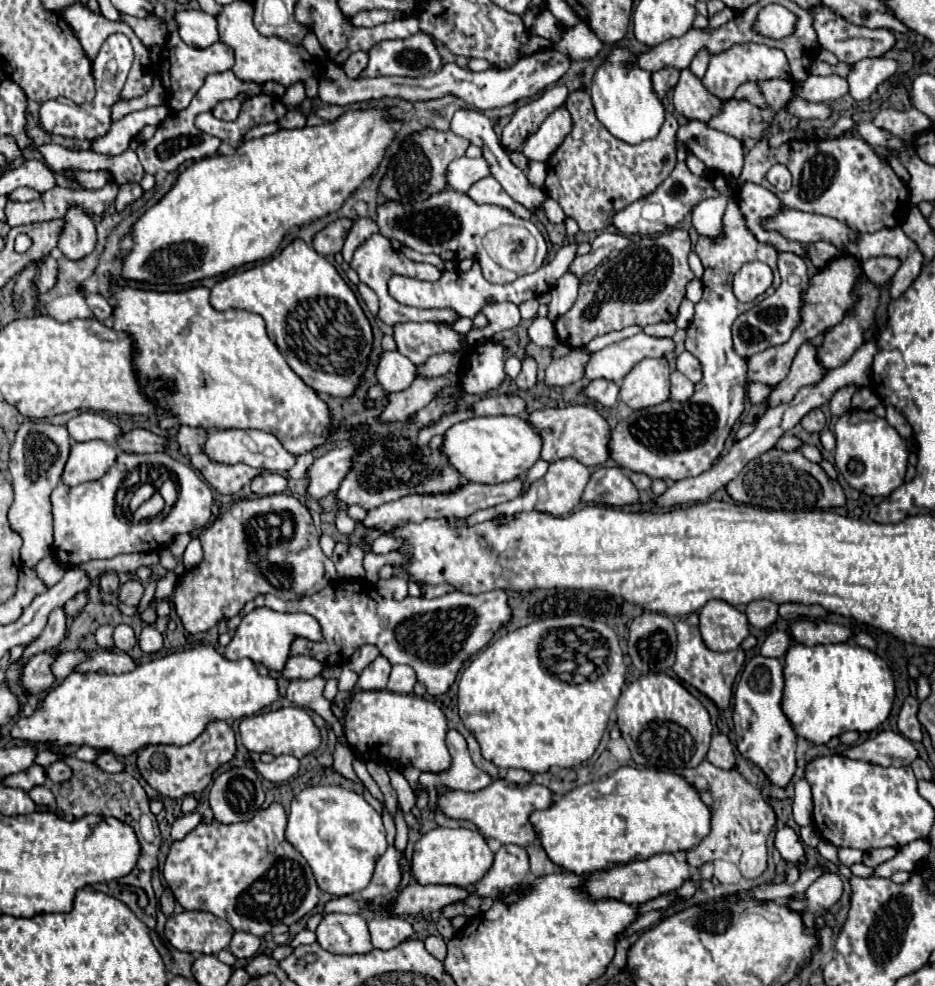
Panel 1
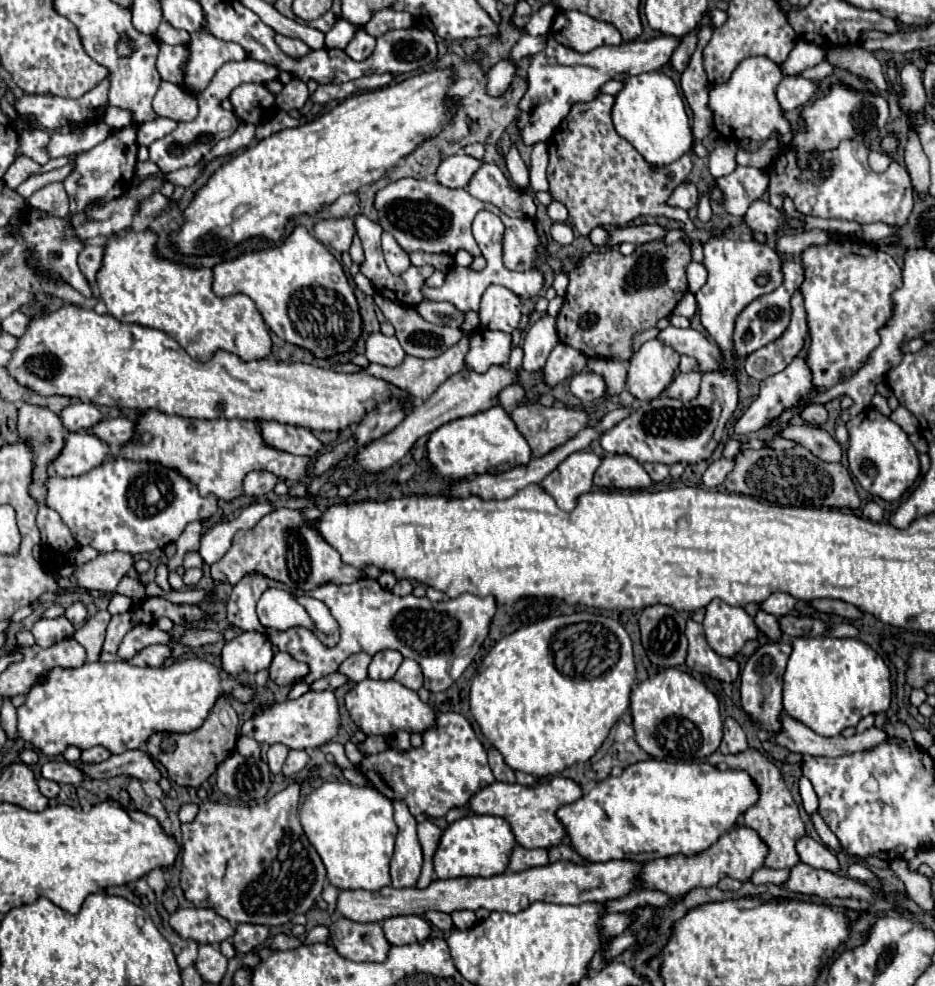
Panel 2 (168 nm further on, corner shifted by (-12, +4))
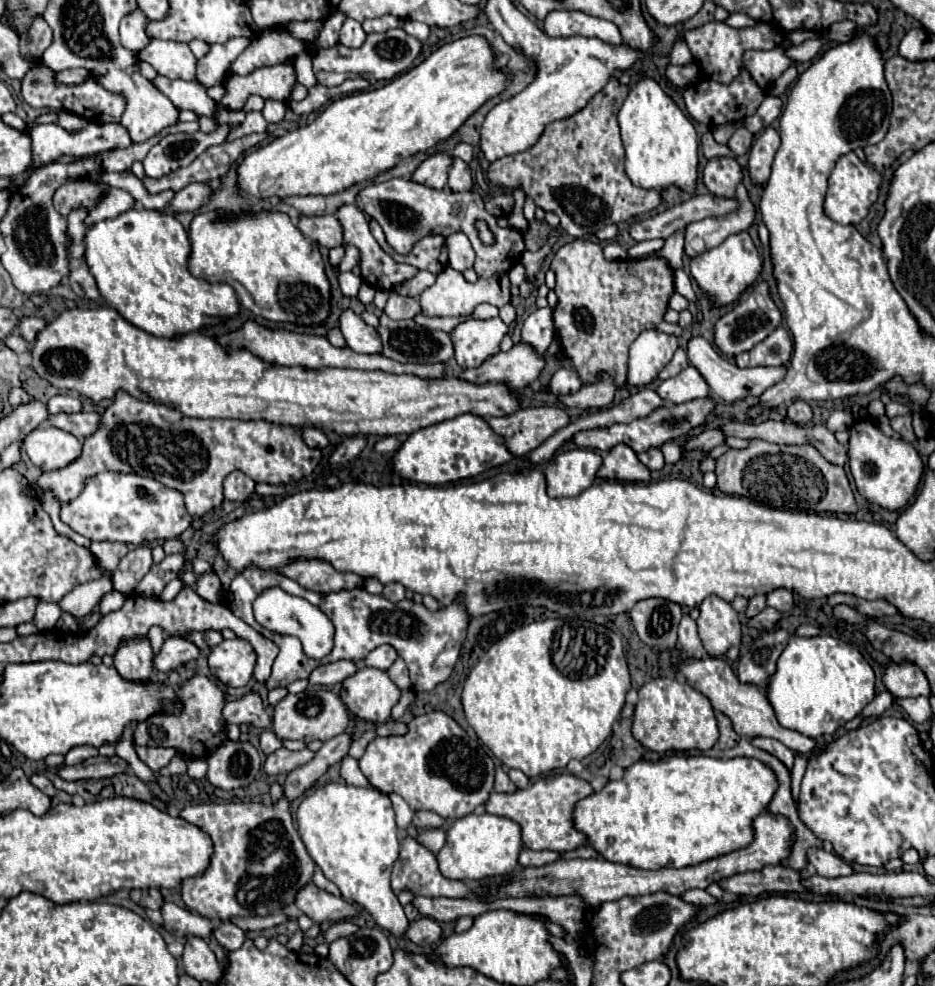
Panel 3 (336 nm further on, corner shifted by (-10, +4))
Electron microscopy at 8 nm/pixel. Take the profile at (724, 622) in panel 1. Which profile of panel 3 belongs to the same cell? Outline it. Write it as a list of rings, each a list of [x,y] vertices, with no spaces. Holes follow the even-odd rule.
[[[710,595],[700,605],[698,633],[706,653],[710,657],[722,657],[732,645],[740,645],[742,623],[730,603],[718,595]]]

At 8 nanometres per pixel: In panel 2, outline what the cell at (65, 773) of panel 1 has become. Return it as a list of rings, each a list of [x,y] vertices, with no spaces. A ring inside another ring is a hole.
[[[144,749],[124,751],[120,755],[110,755],[108,761],[96,765],[82,765],[82,771],[90,779],[110,779],[116,775],[130,775],[140,781],[160,781],[160,771],[156,769],[152,757]]]

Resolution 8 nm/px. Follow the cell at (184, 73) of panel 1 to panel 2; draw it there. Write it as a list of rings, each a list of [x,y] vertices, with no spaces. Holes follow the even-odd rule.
[[[206,31],[190,35],[190,61],[184,69],[184,85],[196,93],[202,93],[214,73],[228,61],[242,61],[246,51],[238,43],[226,43]]]

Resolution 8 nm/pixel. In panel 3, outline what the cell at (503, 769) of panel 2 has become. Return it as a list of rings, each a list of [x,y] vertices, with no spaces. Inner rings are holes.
[[[496,765],[496,769],[494,769],[494,789],[504,791],[504,793],[516,791],[516,785],[510,781],[510,777],[502,765]]]

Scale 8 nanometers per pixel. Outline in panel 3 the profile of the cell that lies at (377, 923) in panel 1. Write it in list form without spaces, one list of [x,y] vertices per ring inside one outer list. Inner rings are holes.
[[[422,917],[422,919],[412,921],[404,935],[406,935],[406,939],[410,939],[416,945],[432,945],[434,941],[440,939],[442,929],[440,929],[440,925],[434,919]]]

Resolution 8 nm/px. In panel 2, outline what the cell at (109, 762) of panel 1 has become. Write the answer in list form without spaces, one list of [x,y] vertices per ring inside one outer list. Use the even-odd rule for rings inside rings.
[[[92,747],[92,749],[84,749],[80,755],[80,763],[102,763],[110,757],[110,751],[104,747]]]

